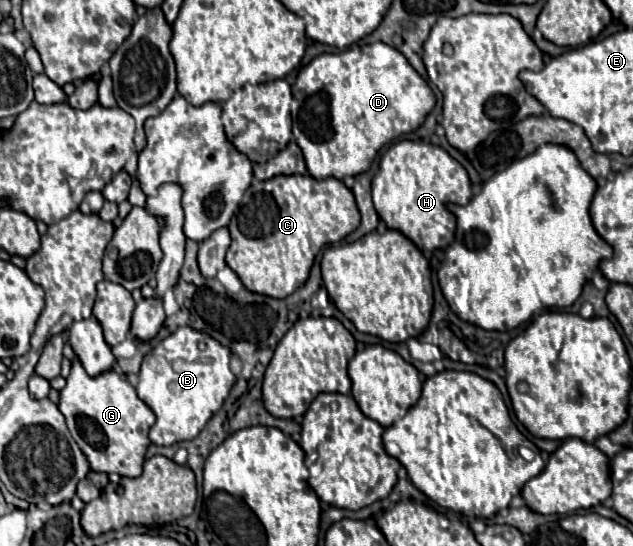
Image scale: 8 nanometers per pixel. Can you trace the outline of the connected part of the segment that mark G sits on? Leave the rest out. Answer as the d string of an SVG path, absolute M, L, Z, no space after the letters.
M78 358L72 360L66 386L60 390L58 410L66 418L66 426L86 454L90 468L106 474L120 474L136 478L142 474L144 454L150 444L148 430L154 424L154 412L138 398L134 386L114 370L106 370L98 376L88 376Z

